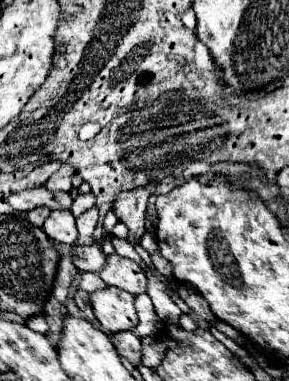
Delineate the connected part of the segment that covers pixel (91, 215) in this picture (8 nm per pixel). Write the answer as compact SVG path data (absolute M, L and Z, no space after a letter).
M96 206L88 208L80 218L76 218L76 226L78 226L78 232L80 232L82 244L90 244L90 236L96 228L96 222L98 222L98 208Z

